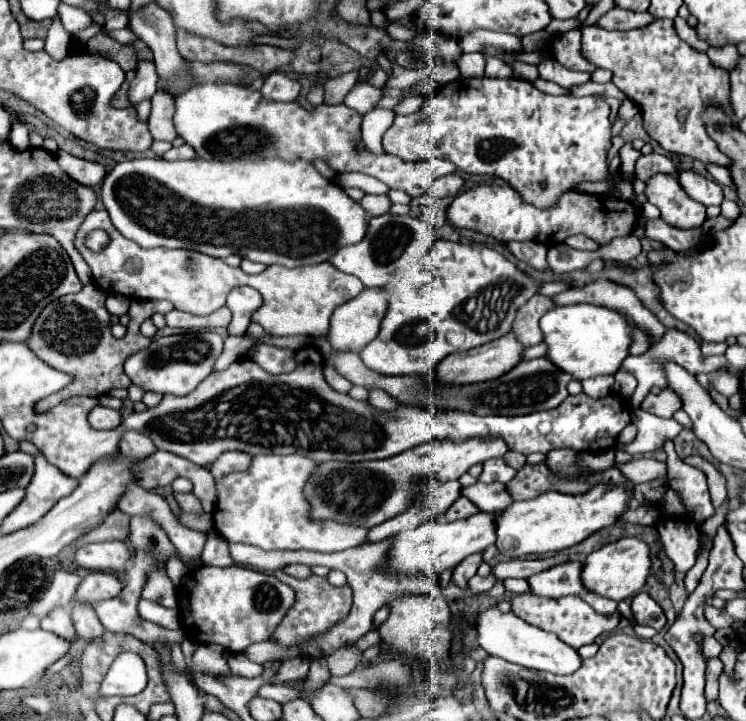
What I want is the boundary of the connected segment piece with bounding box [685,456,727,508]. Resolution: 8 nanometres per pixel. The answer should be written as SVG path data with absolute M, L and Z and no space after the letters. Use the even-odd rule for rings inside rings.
M689 456L685 458L685 464L699 468L705 476L707 476L707 484L709 484L709 492L711 492L711 502L715 508L723 506L725 498L727 498L727 490L725 490L725 478L721 476L721 472L707 460L703 460L701 456Z

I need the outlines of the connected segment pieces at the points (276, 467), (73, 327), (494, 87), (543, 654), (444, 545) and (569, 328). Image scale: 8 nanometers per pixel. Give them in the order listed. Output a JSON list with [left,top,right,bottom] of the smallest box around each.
[[213,456,367,552],[27,283,173,412],[383,78,613,208],[475,606,581,676],[387,512,499,574],[541,304,633,380]]

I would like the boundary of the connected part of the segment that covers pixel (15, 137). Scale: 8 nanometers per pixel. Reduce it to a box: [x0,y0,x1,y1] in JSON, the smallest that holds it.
[11,122,31,150]

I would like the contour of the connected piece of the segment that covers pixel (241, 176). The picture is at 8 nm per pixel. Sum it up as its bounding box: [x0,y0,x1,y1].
[101,158,367,268]

